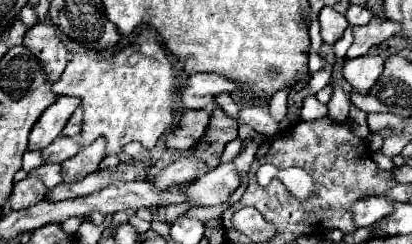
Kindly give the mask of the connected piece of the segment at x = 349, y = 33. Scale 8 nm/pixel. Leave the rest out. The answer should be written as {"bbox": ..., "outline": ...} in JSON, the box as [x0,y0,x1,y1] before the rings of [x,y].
{"bbox":[333,24,353,62],"outline":[[[349,24],[344,32],[343,37],[336,42],[337,44],[334,44],[333,46],[337,62],[343,61],[349,47],[353,43],[353,39],[353,26]]]}

